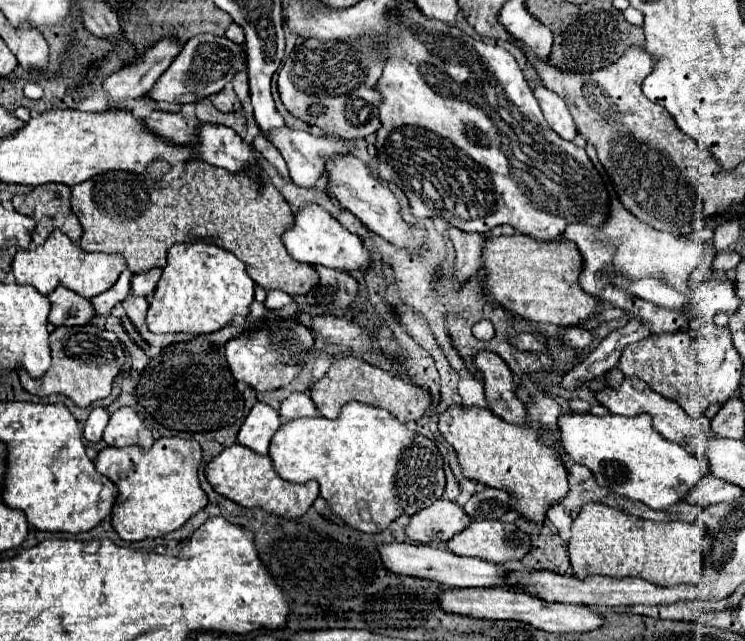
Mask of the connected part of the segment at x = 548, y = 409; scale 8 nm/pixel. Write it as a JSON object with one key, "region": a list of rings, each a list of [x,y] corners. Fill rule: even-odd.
{"region":[[[528,378],[518,384],[516,394],[528,410],[526,426],[508,424],[482,408],[450,406],[440,416],[438,430],[444,440],[456,450],[458,464],[468,480],[506,490],[508,494],[514,492],[510,508],[528,522],[544,522],[548,508],[560,502],[570,490],[566,468],[562,466],[556,450],[552,446],[544,446],[538,440],[542,428],[550,428],[554,436],[558,434],[556,420],[562,414],[562,408],[536,382],[530,382]]]}

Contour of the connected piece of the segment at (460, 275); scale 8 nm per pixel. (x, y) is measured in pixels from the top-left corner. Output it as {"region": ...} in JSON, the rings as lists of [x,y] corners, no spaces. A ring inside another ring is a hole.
{"region":[[[450,226],[448,236],[456,248],[456,286],[460,286],[482,266],[482,244],[486,234],[470,234]]]}

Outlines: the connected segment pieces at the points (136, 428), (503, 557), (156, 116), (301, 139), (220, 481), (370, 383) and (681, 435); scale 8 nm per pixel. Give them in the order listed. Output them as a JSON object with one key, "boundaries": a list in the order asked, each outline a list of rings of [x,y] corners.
{"boundaries":[[[[120,408],[110,416],[110,422],[104,430],[104,442],[114,448],[138,446],[148,450],[154,438],[132,408]]],[[[474,520],[446,544],[452,554],[472,556],[494,564],[520,560],[530,550],[530,538],[514,524],[498,520]]],[[[154,110],[150,118],[146,118],[146,126],[156,132],[158,136],[172,140],[174,144],[184,144],[190,146],[188,142],[192,142],[196,138],[196,128],[200,128],[200,122],[196,118],[184,118],[180,112],[160,112]]],[[[284,126],[284,128],[280,128],[280,132],[274,132],[272,136],[268,136],[268,140],[278,148],[282,158],[286,160],[288,170],[290,170],[290,178],[294,180],[294,184],[304,186],[304,188],[314,188],[320,184],[320,176],[324,172],[324,162],[326,162],[328,154],[347,153],[354,149],[353,145],[337,137],[322,136],[322,138],[316,138],[308,132],[292,130],[288,126]]],[[[240,444],[224,448],[216,458],[212,458],[212,462],[206,466],[206,478],[208,478],[210,486],[218,494],[226,496],[228,500],[232,500],[240,506],[246,506],[246,508],[250,508],[250,506],[262,508],[264,512],[286,518],[286,520],[300,518],[318,498],[318,484],[314,480],[304,482],[304,484],[286,482],[274,472],[268,456],[260,456]]],[[[342,356],[338,360],[334,360],[330,370],[324,374],[324,378],[320,378],[312,386],[310,396],[316,402],[320,416],[324,416],[324,418],[336,418],[340,414],[342,406],[348,402],[362,402],[362,404],[368,404],[374,408],[388,410],[402,424],[418,422],[426,414],[426,410],[432,402],[428,390],[414,386],[412,382],[408,382],[400,376],[392,376],[392,372],[366,364],[364,360],[358,360],[354,356]]],[[[604,374],[604,388],[596,392],[596,398],[600,404],[604,404],[604,408],[608,408],[612,414],[620,414],[620,416],[634,416],[634,414],[650,414],[652,418],[652,426],[668,440],[678,442],[682,446],[686,446],[686,438],[694,436],[694,432],[706,432],[708,436],[714,436],[710,430],[710,422],[708,418],[690,418],[676,402],[656,394],[654,390],[648,388],[648,384],[644,384],[640,378],[630,378],[624,376],[624,384],[620,384],[620,388],[608,388],[608,374]]]]}

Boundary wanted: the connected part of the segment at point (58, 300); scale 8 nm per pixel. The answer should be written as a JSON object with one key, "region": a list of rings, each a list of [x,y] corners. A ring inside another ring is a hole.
{"region":[[[58,286],[50,296],[50,316],[48,316],[48,322],[52,326],[60,326],[60,324],[66,324],[66,326],[82,326],[82,324],[88,324],[92,318],[94,318],[94,312],[92,312],[92,304],[78,296],[76,292],[68,290],[68,288],[62,288]]]}

